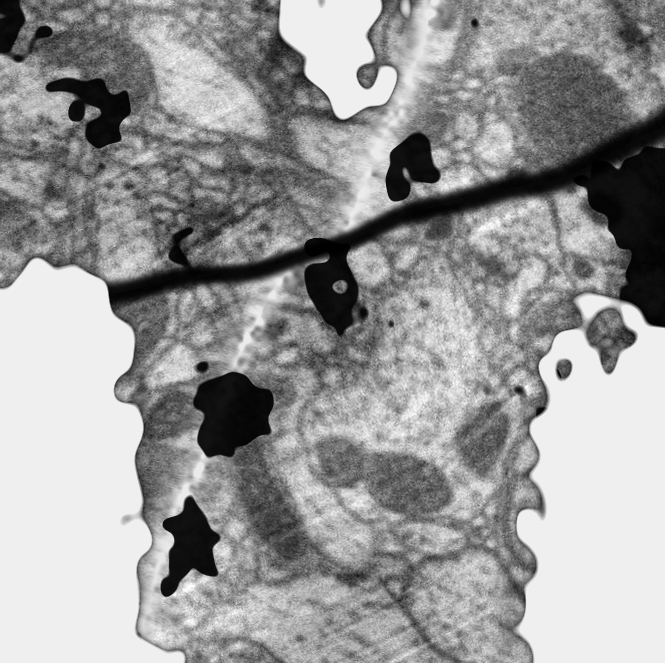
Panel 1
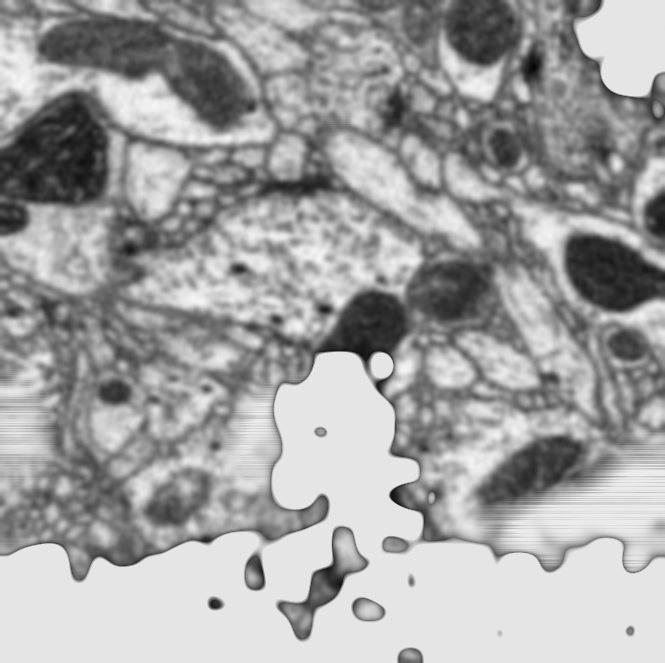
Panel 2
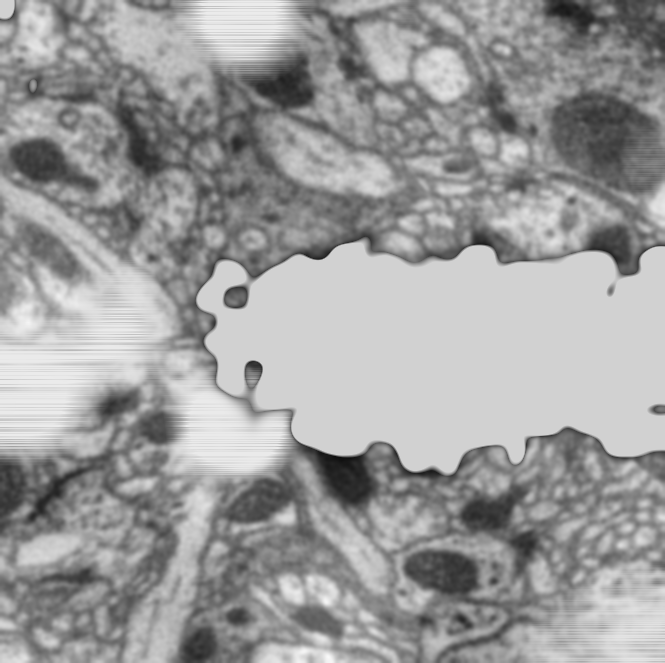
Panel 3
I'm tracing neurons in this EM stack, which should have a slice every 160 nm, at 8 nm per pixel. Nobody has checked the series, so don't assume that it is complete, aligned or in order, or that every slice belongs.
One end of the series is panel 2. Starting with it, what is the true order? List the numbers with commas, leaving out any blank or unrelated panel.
2, 1, 3

